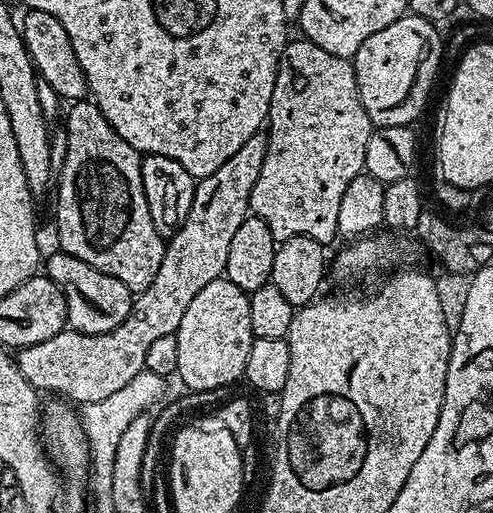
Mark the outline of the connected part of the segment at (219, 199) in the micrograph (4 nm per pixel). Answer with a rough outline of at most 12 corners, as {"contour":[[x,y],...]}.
{"contour":[[259,132],[196,183],[119,328],[16,351],[38,392],[104,400],[176,335],[250,213]]}

